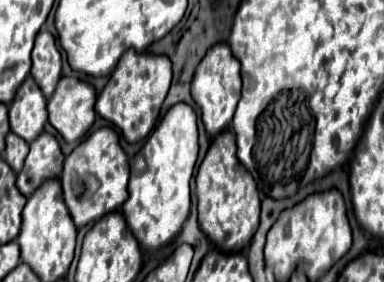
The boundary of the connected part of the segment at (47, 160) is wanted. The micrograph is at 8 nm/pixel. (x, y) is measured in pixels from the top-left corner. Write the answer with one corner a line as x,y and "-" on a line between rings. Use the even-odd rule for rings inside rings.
43,132
37,140
31,142
29,156
25,160
23,170
17,174
17,188
23,196
29,198
41,182
49,178
59,178
63,170
63,152
59,148
59,142
53,134

